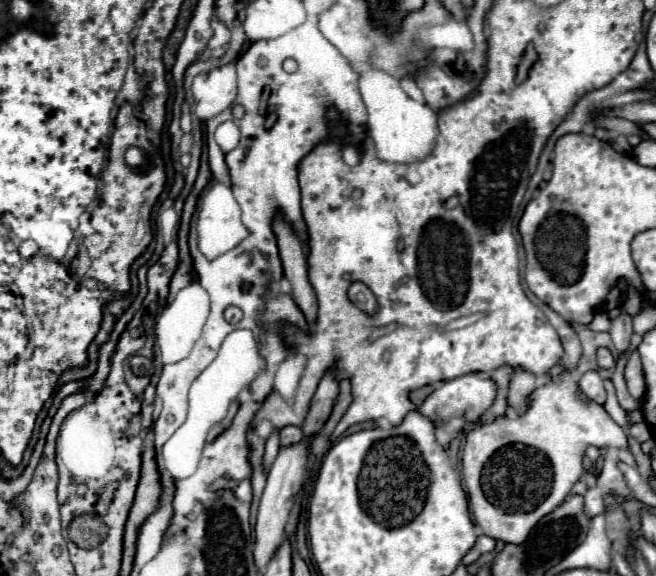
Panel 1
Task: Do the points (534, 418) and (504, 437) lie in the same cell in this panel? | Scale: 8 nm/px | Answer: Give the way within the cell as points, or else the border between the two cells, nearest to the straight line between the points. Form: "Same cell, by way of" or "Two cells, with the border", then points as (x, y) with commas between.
Same cell, by way of (522, 432)

